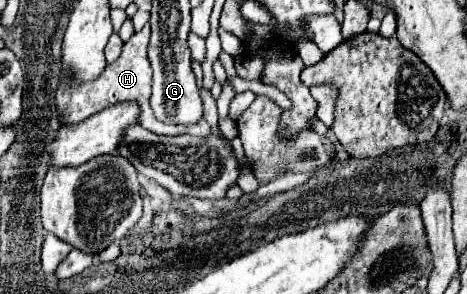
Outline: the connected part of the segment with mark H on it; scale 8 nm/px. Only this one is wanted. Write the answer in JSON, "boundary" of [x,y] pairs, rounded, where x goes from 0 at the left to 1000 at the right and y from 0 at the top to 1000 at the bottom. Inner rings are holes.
{"boundary":[[[313,78],[304,92],[304,105],[287,112],[261,160],[261,180],[257,194],[244,207],[244,214],[231,214],[223,228],[223,248],[201,269],[201,276],[188,276],[188,282],[158,282],[146,248],[137,255],[128,241],[128,282],[124,282],[124,310],[120,310],[120,364],[124,364],[124,405],[128,405],[128,425],[150,425],[150,418],[171,418],[180,405],[188,405],[193,391],[227,371],[227,364],[240,364],[248,350],[261,350],[261,344],[287,344],[296,350],[300,364],[300,398],[296,398],[296,418],[334,452],[334,459],[390,459],[390,452],[407,452],[407,459],[445,459],[450,452],[450,425],[428,405],[424,418],[411,418],[411,425],[360,425],[360,418],[347,418],[330,398],[325,371],[319,354],[325,303],[325,231],[321,207],[317,207],[317,187],[313,187],[313,160],[317,160],[317,133],[321,133],[321,78]]]}

